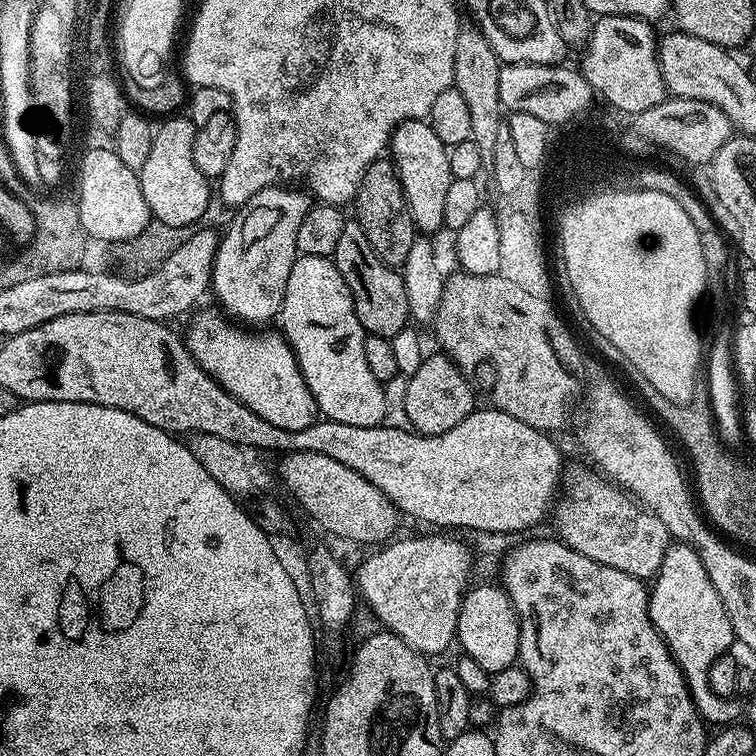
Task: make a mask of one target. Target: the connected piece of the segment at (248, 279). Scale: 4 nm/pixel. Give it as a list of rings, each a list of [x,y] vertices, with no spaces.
[[[277,186],[258,190],[254,198],[235,209],[236,217],[222,232],[220,245],[216,247],[210,285],[211,295],[216,295],[219,307],[233,321],[244,326],[268,326],[279,317],[286,281],[298,255],[298,226],[302,226],[309,207],[309,197],[303,191]]]

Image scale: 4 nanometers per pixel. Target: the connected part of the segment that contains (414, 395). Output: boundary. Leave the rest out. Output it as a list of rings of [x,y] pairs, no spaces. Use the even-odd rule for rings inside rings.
[[[443,354],[425,355],[422,366],[418,366],[418,370],[414,370],[414,374],[407,377],[407,381],[404,419],[421,436],[446,434],[446,430],[454,430],[454,426],[458,426],[462,418],[474,411],[472,385],[456,369],[456,363]]]

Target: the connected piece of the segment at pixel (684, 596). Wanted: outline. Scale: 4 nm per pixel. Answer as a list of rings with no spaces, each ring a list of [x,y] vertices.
[[[683,542],[669,543],[666,554],[662,558],[660,571],[654,577],[648,597],[648,613],[652,624],[660,631],[660,636],[668,643],[684,681],[688,683],[688,693],[692,696],[698,714],[705,722],[712,720],[727,721],[730,717],[730,699],[721,698],[710,690],[710,666],[720,656],[729,651],[734,644],[732,623],[722,606],[722,598],[718,598],[718,590],[714,590],[714,582],[710,582],[710,574],[706,574],[706,566],[702,566],[702,558],[689,544]]]

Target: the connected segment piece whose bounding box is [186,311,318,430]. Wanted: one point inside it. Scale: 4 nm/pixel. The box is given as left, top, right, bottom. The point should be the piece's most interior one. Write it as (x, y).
(258, 368)

